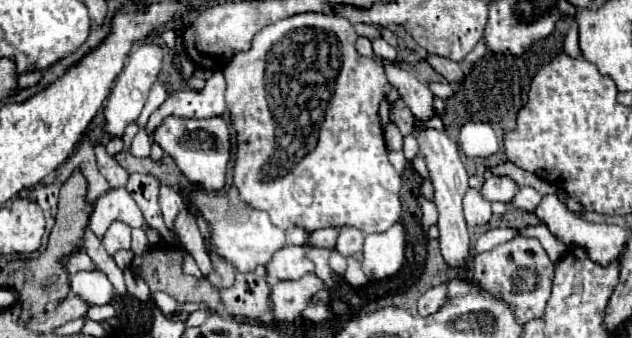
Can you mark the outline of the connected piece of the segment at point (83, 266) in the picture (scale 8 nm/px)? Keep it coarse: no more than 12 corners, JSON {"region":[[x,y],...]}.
{"region":[[85,248],[61,258],[67,274],[99,270]]}

